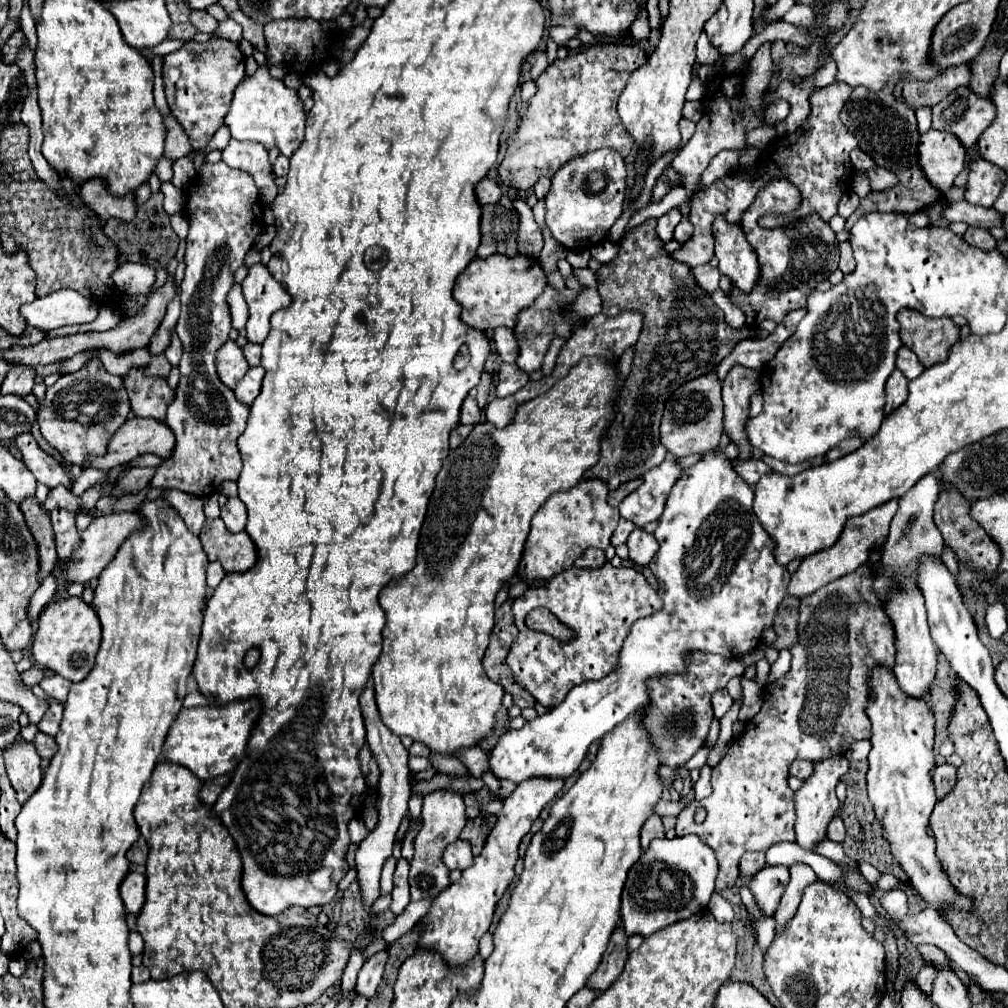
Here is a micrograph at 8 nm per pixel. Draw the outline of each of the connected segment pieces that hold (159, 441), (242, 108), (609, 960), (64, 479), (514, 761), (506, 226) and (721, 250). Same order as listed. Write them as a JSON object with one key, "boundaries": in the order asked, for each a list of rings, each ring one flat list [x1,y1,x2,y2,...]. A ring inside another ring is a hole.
{"boundaries":[[[135,417,131,421,125,421,119,433,111,437,107,445,107,453,103,457,87,457,85,469,93,467,99,471,109,471,117,465,133,461,143,453,155,453,167,459,173,447,175,447,175,437,165,423,159,423,157,419]],[[259,67,253,75,245,75,235,87,235,99,227,111,225,125,235,139,249,139,265,145,267,149,279,147,281,155,291,157,305,137,305,109,295,89,283,85,281,79,269,75,267,67]],[[617,927,611,935,611,943,607,947,607,951,603,953,603,961,599,965,599,969,587,979,587,987,601,993,605,991,621,973,627,961,627,935,623,931,623,927]],[[23,433,15,439,19,451,23,453,23,461,27,465,27,469,35,475,35,479,43,485,47,485,49,489,57,487,57,485,65,485,71,487,71,479,67,477,67,473,63,471,61,463,55,461,51,455,47,455,37,441,33,439,31,433]],[[707,451,693,467,681,473,679,481,675,481,667,497,663,515,659,517,655,539,659,541,661,549,653,557,649,569,659,581,659,595,665,607,651,617,635,621,629,637,623,643,617,671,599,681,577,685,569,691,567,699,561,705,553,707,533,721,527,721,521,729,507,731,497,739,489,759,491,771,497,779,509,779,519,785,531,777,571,777,585,759,585,753,593,741,603,739,631,713,647,705,647,679,665,673,681,673,685,669,685,661,691,657,687,653,693,651,717,653,723,657,741,657,743,653,759,647,761,631,765,629,765,625,773,623,777,607,787,595,791,575,783,565,775,561,775,541,767,537,765,529,759,525,753,513,753,489,735,473,733,463,725,453]],[[507,195,493,205,481,207,481,245,477,257,485,259,489,255,517,255,517,227,519,215,513,209,513,201]],[[723,215,713,221,715,255,719,259,719,271,727,275,743,293,751,293,757,277,757,255,745,239,741,225,729,223]]]}

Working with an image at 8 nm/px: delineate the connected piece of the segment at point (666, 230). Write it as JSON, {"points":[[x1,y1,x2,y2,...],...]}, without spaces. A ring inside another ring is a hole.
{"points":[[671,209,663,217,657,219,657,235,661,237,661,241,671,241,673,239,673,229,679,221,681,221,681,213,677,209]]}

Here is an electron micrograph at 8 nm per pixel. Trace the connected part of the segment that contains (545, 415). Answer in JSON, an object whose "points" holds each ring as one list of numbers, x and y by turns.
{"points":[[581,357,581,361,567,373,567,377,563,377,563,381,557,381,547,393,519,405,513,421,503,427,497,429,493,423,489,421,481,421,477,425,473,425,473,431,467,435,467,439,457,447,451,449,449,455,443,459,443,467,437,475,437,485,435,491,431,495,429,501,429,509,427,509,427,517,421,529,421,539,419,539,419,555,417,555,417,565,405,573,403,577,397,577,395,581,391,581,391,585,387,585,381,595,379,595,379,603,385,611,387,623,381,631,383,635,383,651,379,655,379,661,373,667,373,685,375,685,375,701,381,713,383,723,397,735,409,735,413,737,413,741,421,741,425,743,433,753,441,753,441,755,453,755,455,749,459,747,469,747,469,745,477,745,483,739,491,737,493,725,495,725,495,713,501,707,501,699,503,699,503,687,493,683,483,667,481,667,481,659,483,653,489,645,489,635,493,629,493,611,495,611,495,595,499,593,499,589,513,579,517,565,521,561,523,555,523,547,525,547,525,539,529,533,529,523,531,517,539,511,539,507,553,495,559,491,569,491,571,487,575,487,581,479,583,473,587,469,591,469,597,461,599,461,599,453,601,453,601,441,607,433,607,429,611,427,613,419,615,419,615,401,619,397,619,387,617,387,617,359,607,359,607,357]]}

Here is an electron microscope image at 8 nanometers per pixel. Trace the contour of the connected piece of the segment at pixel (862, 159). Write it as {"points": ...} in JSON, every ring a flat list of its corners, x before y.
{"points":[[853,149,853,151,851,151,851,163,853,163,853,167,859,169,859,171,865,171,865,169,875,167,873,159,871,159,867,153,863,153,861,149]]}

